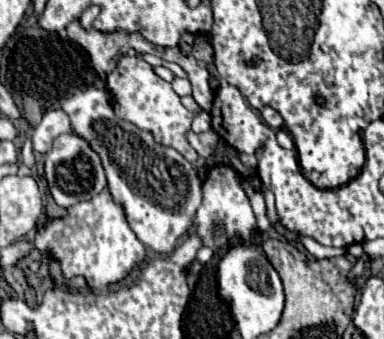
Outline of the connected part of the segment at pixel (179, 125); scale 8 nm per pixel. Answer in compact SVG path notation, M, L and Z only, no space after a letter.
M129 55L121 57L121 63L117 63L117 71L113 71L113 75L109 75L107 79L107 87L113 95L113 105L121 119L135 123L141 129L149 129L155 135L157 143L171 145L191 163L199 159L195 149L185 139L185 131L189 131L191 127L193 113L189 113L181 105L179 95L171 89L171 83L157 77L149 63L141 61L139 57L129 57Z

